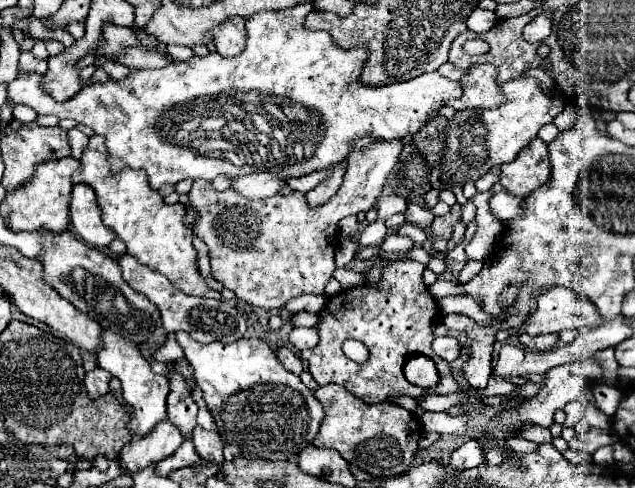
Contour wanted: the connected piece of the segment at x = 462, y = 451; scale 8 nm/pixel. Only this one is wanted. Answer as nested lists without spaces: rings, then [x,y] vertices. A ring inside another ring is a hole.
[[[475,439],[463,443],[451,455],[451,465],[455,469],[471,469],[471,467],[477,467],[483,461],[485,461],[483,459],[483,451],[481,451],[481,447],[479,447],[479,443]]]

